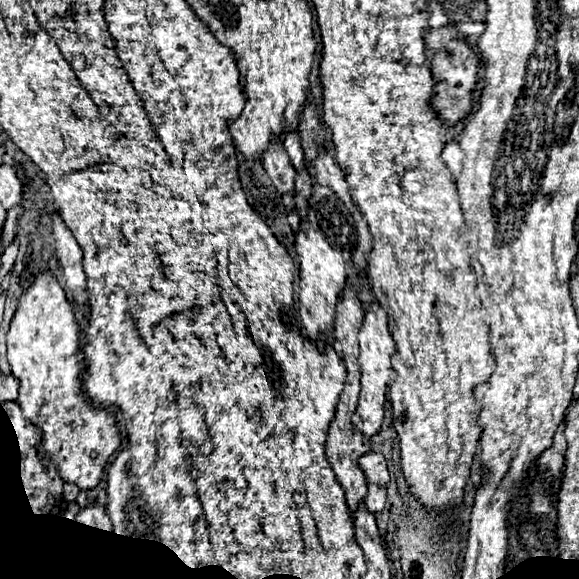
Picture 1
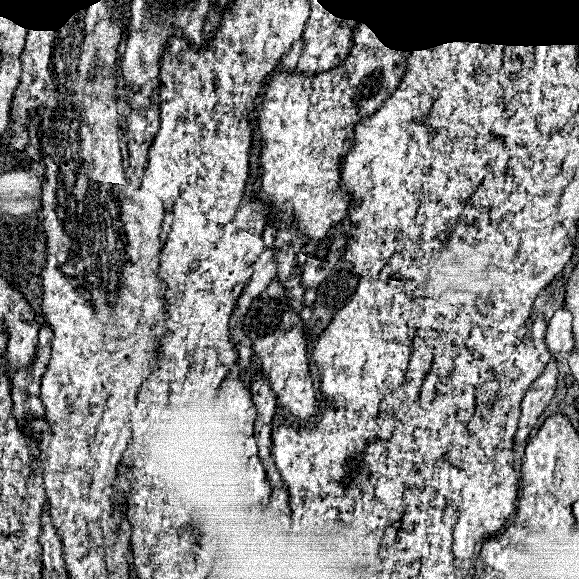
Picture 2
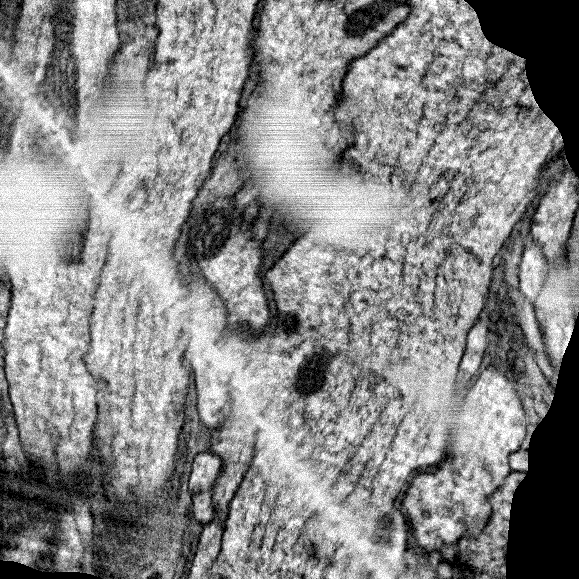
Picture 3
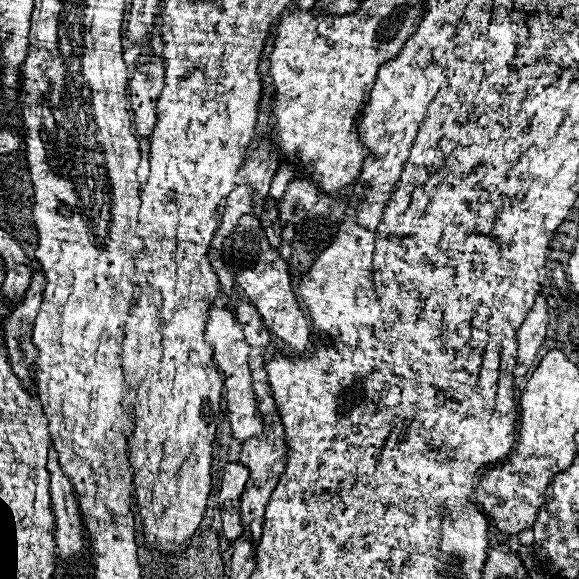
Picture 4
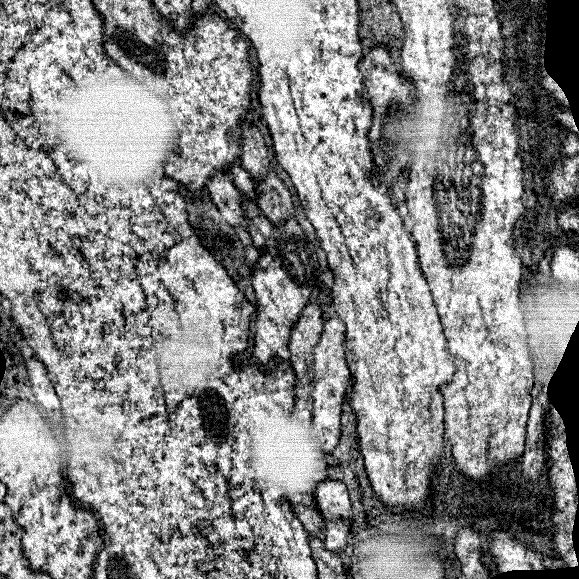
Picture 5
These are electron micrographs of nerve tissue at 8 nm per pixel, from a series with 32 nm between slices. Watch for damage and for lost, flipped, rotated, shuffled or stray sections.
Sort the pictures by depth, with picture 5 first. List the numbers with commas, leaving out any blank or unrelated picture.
5, 3, 1, 4, 2

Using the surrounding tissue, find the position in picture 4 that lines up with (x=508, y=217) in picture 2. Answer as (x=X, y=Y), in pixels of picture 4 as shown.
(x=521, y=151)

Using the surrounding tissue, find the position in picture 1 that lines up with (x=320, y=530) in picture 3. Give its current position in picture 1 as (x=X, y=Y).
(x=221, y=463)

